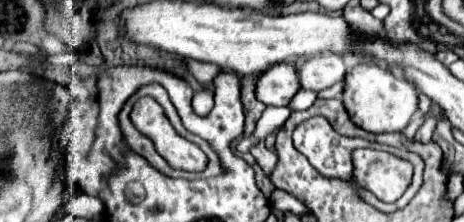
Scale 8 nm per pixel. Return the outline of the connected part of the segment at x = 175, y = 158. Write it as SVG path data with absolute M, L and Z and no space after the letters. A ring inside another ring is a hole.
M138 98L130 112L130 120L144 136L156 144L158 154L168 160L172 168L190 172L206 168L206 154L196 144L190 144L190 140L174 132L173 126L162 112L162 106L153 98Z

